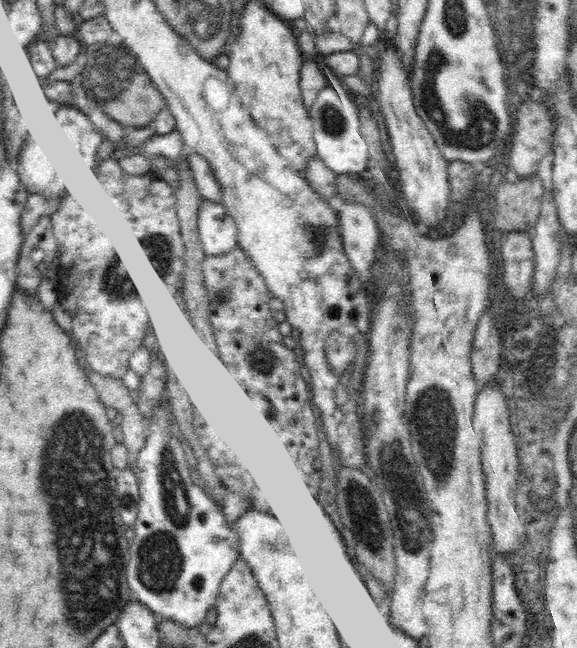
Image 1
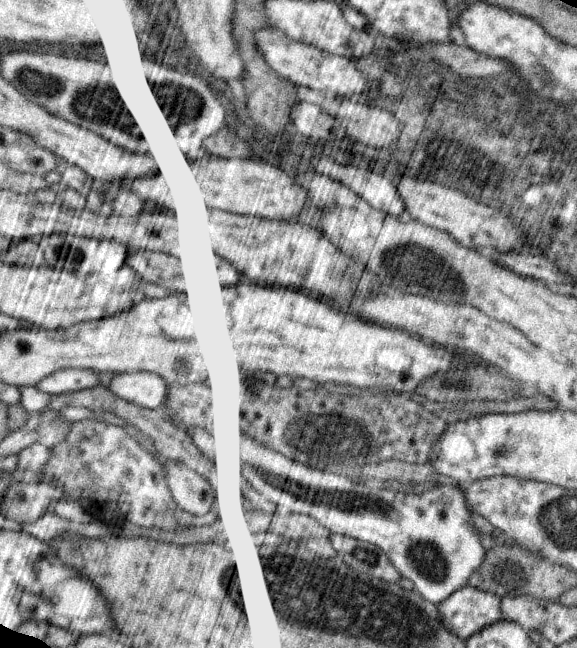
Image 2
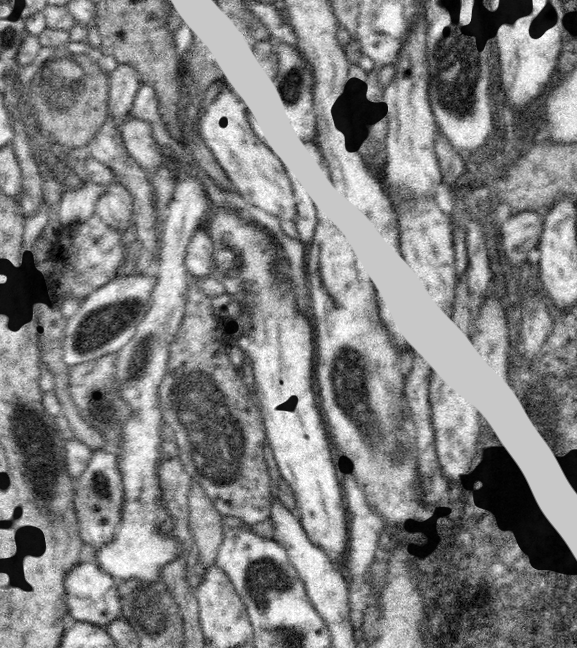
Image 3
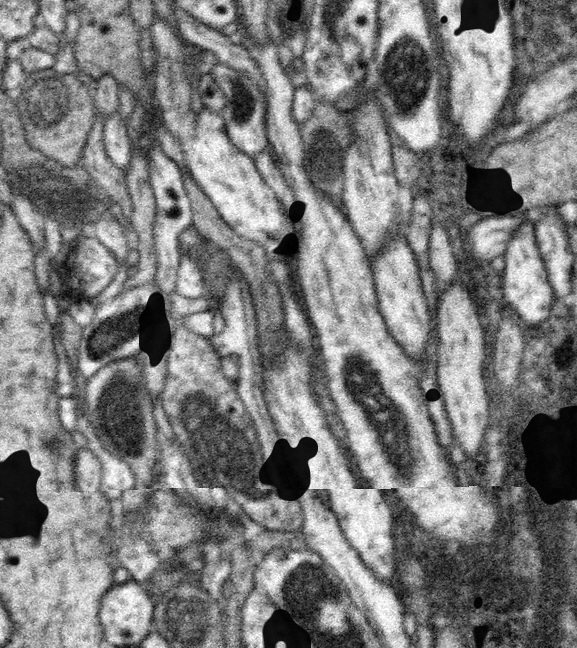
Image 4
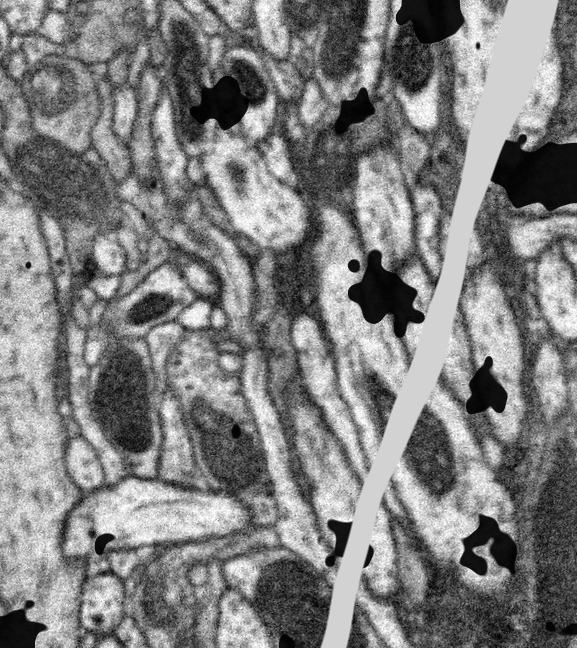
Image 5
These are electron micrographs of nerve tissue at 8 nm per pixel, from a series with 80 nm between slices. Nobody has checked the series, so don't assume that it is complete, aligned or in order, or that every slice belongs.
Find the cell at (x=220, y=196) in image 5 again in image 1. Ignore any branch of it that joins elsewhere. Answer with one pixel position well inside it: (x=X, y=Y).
(x=266, y=61)

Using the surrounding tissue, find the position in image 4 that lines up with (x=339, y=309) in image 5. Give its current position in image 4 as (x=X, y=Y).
(x=329, y=314)

